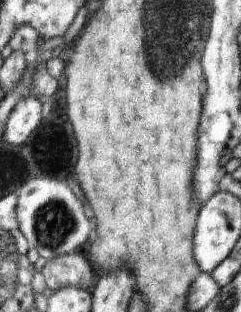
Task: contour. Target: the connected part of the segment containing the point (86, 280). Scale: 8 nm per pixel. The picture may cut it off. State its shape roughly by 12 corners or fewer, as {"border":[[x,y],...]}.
{"border":[[76,252],[47,261],[47,292],[69,285],[87,291],[94,273]]}

